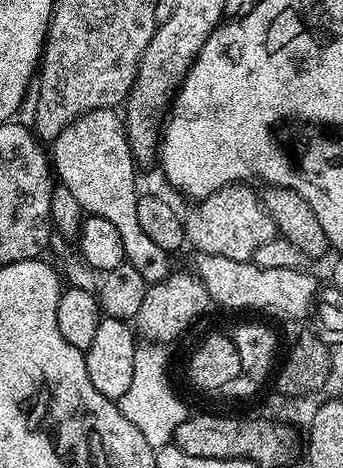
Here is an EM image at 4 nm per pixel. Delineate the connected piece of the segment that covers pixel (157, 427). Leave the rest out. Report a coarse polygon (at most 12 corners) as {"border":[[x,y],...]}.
{"border":[[139,343],[117,402],[153,447],[189,416],[162,344]]}

